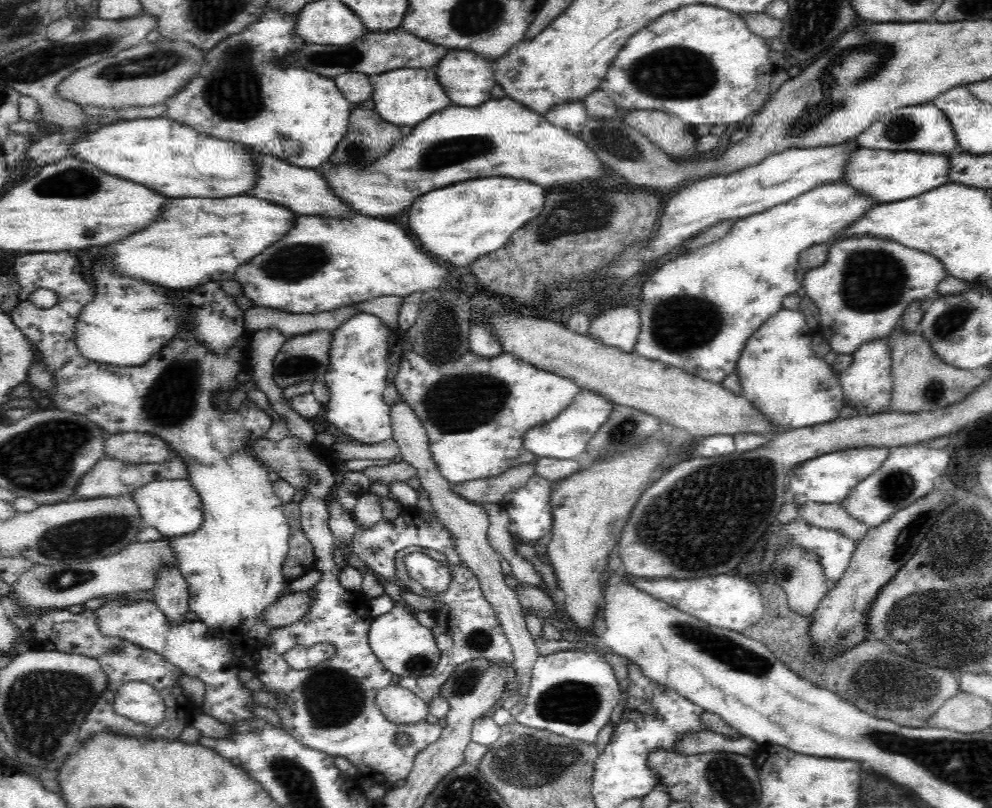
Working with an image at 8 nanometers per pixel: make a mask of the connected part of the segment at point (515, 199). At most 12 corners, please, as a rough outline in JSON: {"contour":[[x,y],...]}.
{"contour":[[458,181],[409,208],[421,250],[454,266],[502,248],[546,190]]}

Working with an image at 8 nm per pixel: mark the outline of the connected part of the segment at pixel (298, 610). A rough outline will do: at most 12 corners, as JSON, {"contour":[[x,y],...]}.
{"contour":[[313,591],[290,592],[265,610],[278,629],[309,612]]}

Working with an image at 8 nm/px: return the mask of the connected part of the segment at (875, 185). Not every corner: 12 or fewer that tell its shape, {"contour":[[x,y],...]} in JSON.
{"contour":[[858,148],[845,182],[877,202],[949,182],[950,154]]}

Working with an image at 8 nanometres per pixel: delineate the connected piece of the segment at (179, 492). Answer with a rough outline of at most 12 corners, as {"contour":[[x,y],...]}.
{"contour":[[156,479],[133,498],[144,525],[163,538],[202,524],[189,480]]}

